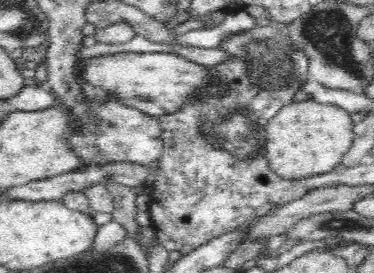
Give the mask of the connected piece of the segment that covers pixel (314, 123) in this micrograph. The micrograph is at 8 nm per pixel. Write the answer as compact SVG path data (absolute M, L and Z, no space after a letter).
M314 99L291 102L283 106L266 125L267 160L279 176L311 178L338 167L354 146L354 125L351 112L333 103Z

